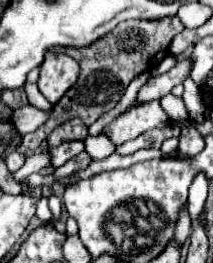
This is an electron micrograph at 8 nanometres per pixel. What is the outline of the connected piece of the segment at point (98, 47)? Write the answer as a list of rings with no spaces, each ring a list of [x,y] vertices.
[[[165,17],[165,19],[155,19],[155,21],[123,21],[119,23],[109,35],[101,37],[99,41],[95,41],[93,45],[75,49],[75,47],[53,47],[55,53],[65,53],[73,59],[79,61],[81,65],[81,75],[79,81],[65,93],[65,99],[61,99],[55,107],[53,113],[49,117],[49,121],[39,127],[37,131],[23,135],[21,143],[17,147],[19,153],[23,155],[33,155],[33,151],[37,151],[43,141],[51,135],[51,131],[55,127],[59,127],[61,123],[79,117],[83,119],[83,123],[91,125],[95,123],[103,113],[111,111],[117,101],[121,99],[121,95],[125,93],[127,85],[131,83],[133,77],[137,77],[143,71],[151,71],[153,67],[159,65],[159,61],[169,53],[169,43],[171,39],[181,33],[185,27],[179,21],[179,17]]]

